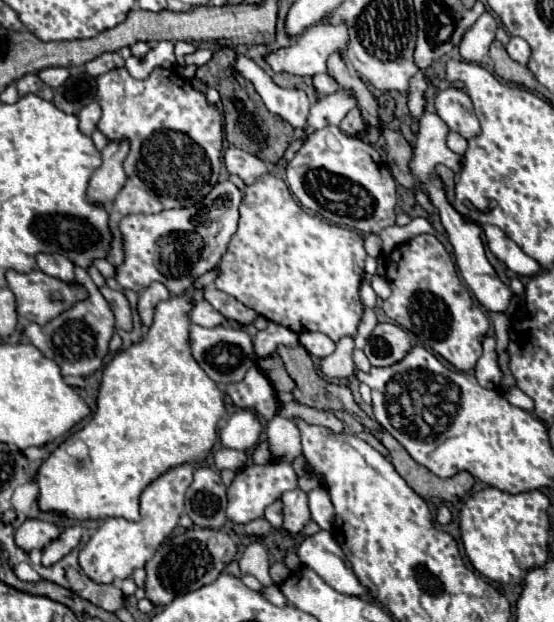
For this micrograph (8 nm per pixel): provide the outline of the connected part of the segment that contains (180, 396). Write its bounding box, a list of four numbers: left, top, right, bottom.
[37,266,225,522]

